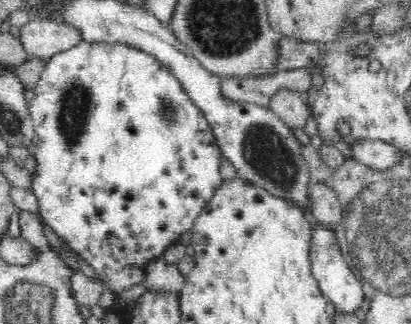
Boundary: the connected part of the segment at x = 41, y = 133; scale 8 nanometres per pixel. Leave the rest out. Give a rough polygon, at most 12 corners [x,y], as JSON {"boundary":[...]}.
{"boundary":[[127,43],[54,54],[41,220],[120,297],[190,230],[220,148]]}

